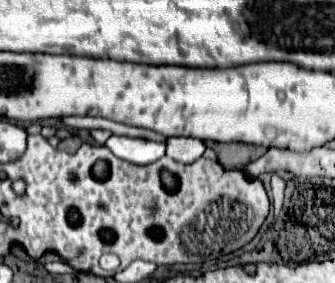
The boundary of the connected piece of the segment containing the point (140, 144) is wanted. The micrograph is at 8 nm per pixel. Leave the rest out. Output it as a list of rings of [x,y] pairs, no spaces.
[[[110,136],[106,146],[118,156],[134,164],[150,164],[164,156],[166,144],[152,142],[146,138],[130,138],[130,136]]]

